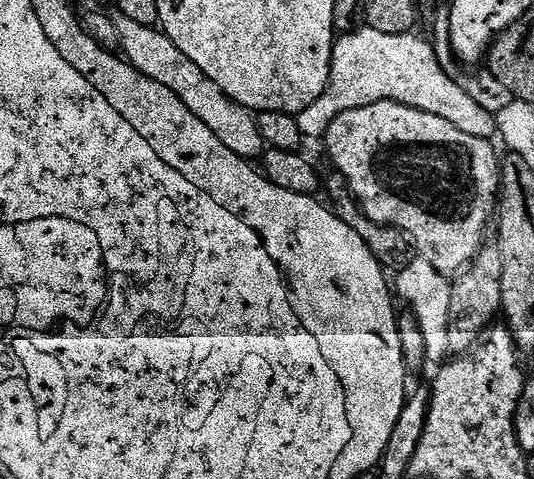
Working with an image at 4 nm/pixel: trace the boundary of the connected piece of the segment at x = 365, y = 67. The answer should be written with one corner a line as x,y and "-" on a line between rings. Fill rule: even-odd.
369,28
341,33
332,48
332,71
327,88
314,104
296,115
301,135
305,139
323,139
332,121
342,112
373,106
375,102
400,102
403,106
442,116
442,120
454,124
454,128
462,128
462,132
470,136
493,139
497,133
495,115
462,90
453,75
438,62
432,42
417,34
387,35

